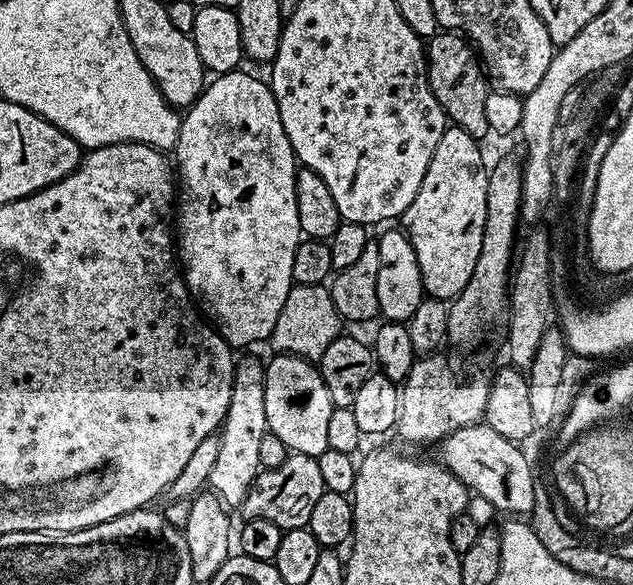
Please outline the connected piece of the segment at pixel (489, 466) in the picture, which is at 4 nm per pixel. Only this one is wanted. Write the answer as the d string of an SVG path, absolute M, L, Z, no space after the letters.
M475 422L465 428L457 428L438 443L438 461L467 485L472 495L480 494L491 506L508 510L511 516L530 515L533 508L533 484L537 474L531 471L532 463L522 455L516 443L505 440L489 428L486 422Z

